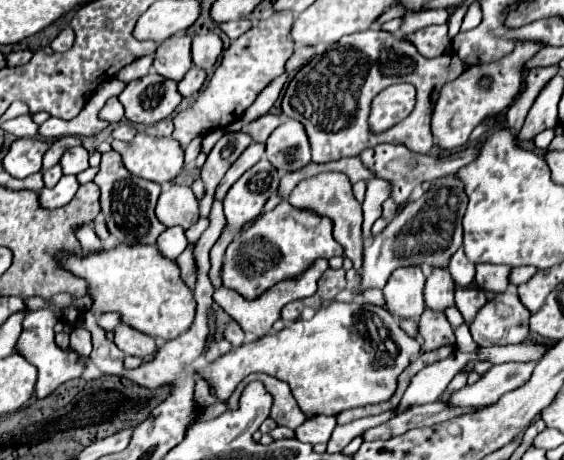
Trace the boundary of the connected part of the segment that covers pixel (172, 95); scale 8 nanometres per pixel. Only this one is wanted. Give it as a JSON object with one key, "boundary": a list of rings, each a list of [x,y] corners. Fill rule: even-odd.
{"boundary":[[[154,70],[128,82],[118,98],[126,110],[126,118],[134,124],[154,124],[164,120],[182,100],[176,82],[160,76]]]}

